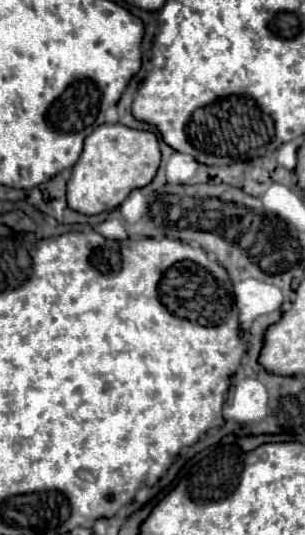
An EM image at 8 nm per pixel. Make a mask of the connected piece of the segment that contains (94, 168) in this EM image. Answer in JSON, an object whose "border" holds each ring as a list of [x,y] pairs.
{"border":[[[102,124],[86,140],[80,160],[68,180],[68,206],[80,214],[100,214],[114,210],[132,190],[144,188],[156,176],[160,148],[154,132],[132,130],[122,124]]]}

